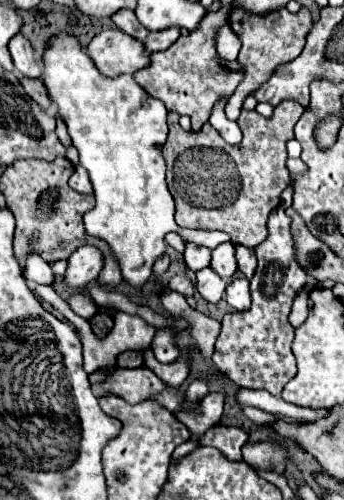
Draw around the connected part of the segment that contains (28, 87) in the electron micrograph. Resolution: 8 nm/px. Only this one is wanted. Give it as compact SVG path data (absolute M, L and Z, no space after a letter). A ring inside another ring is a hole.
M27 78L21 82L21 86L25 88L25 92L43 108L43 110L49 110L51 108L51 100L47 100L47 92L43 88L43 82L41 80L33 80L33 78Z

